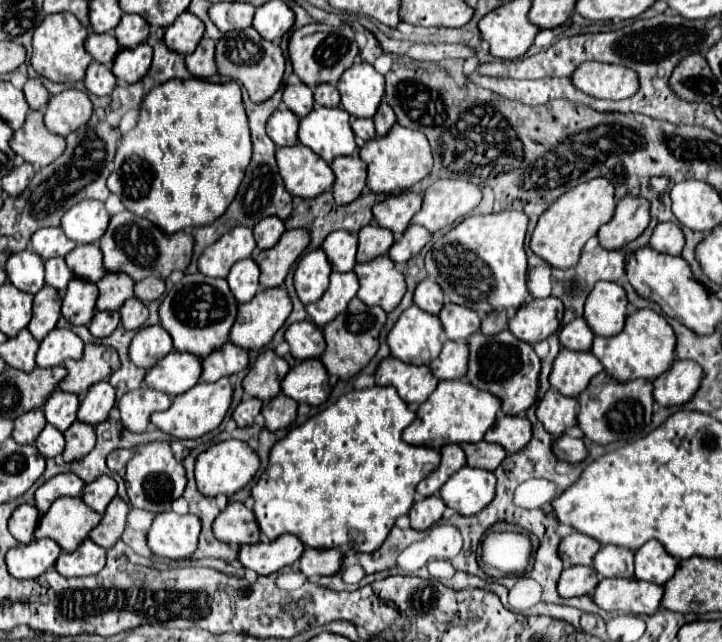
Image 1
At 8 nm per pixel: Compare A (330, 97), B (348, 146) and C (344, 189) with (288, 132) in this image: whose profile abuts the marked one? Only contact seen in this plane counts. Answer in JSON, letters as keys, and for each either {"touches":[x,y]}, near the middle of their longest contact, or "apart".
{"A":"apart","B":{"touches":[297,132]},"C":"apart"}

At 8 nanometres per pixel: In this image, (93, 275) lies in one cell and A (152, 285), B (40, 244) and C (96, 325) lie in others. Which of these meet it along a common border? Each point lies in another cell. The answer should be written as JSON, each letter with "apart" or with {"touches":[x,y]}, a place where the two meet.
{"A":"apart","B":{"touches":[71,251]},"C":"apart"}

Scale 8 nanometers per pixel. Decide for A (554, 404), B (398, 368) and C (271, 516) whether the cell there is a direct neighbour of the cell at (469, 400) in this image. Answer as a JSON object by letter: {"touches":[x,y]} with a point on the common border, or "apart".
{"A":"apart","B":{"touches":[430,394]},"C":{"touches":[415,444]}}

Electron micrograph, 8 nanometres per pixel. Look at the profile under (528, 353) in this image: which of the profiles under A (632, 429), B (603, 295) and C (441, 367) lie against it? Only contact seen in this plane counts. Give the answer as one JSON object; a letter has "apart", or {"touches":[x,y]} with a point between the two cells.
{"A":"apart","B":"apart","C":{"touches":[468,358]}}

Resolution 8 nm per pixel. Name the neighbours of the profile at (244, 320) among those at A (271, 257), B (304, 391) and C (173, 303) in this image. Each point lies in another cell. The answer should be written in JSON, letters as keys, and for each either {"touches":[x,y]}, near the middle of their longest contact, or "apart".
{"A":{"touches":[272,286]},"B":"apart","C":{"touches":[233,323]}}

